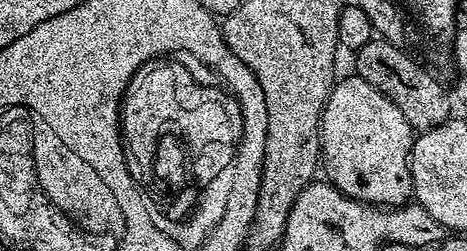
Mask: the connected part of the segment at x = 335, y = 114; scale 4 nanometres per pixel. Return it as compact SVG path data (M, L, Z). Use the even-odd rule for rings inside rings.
M349 75L331 89L325 107L322 108L320 126L320 161L330 184L352 199L375 207L401 207L411 200L413 179L410 174L410 150L412 130L408 119L404 119L400 107L392 103L372 83L364 83L356 75Z

